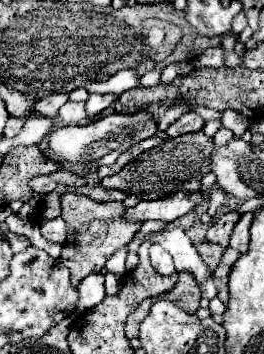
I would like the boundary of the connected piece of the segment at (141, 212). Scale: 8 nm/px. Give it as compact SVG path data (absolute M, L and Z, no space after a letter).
M171 193L171 197L163 197L163 201L141 201L139 205L127 209L125 217L127 221L149 221L149 219L161 219L161 221L175 221L201 205L205 201L203 193Z

